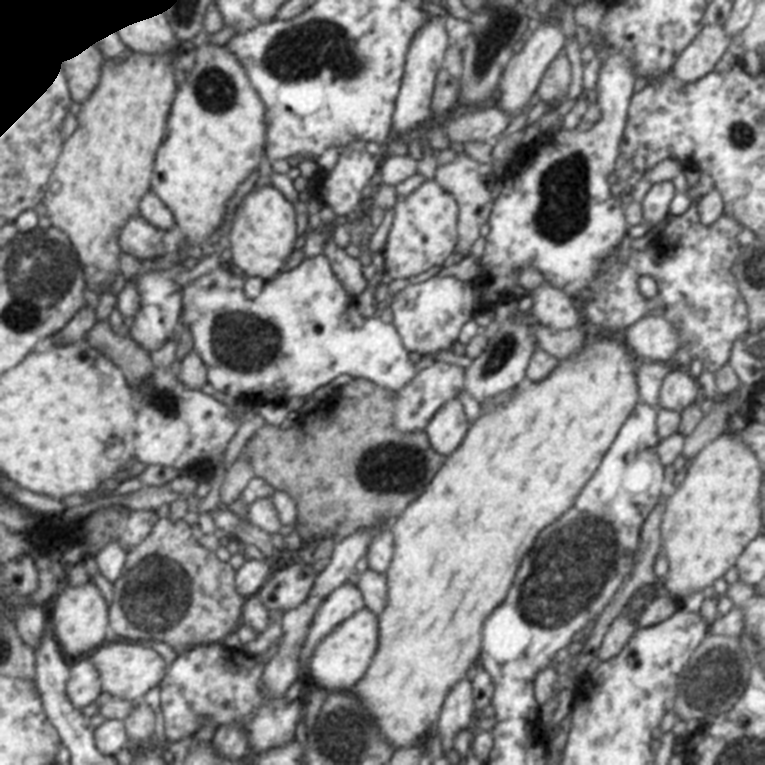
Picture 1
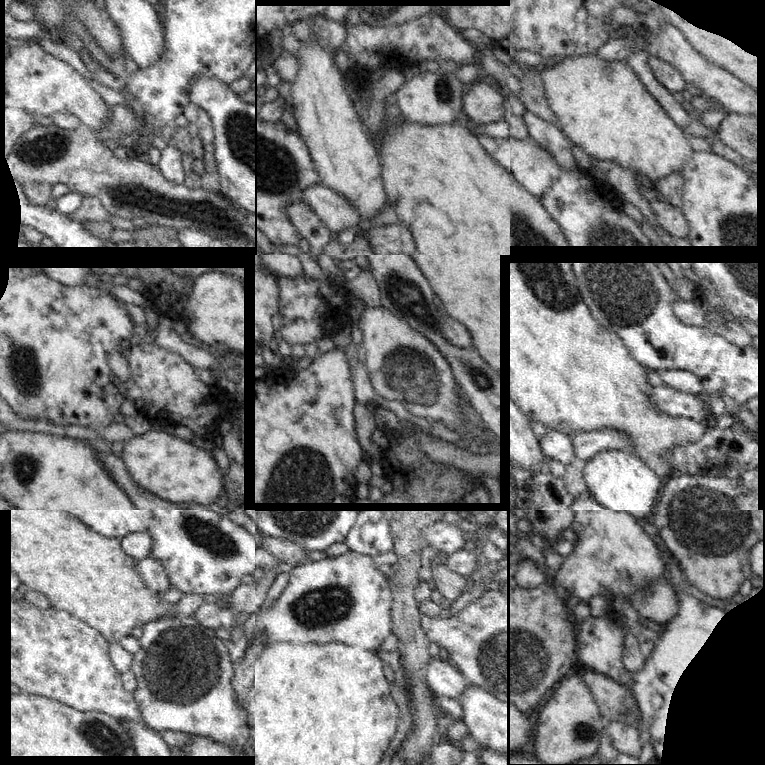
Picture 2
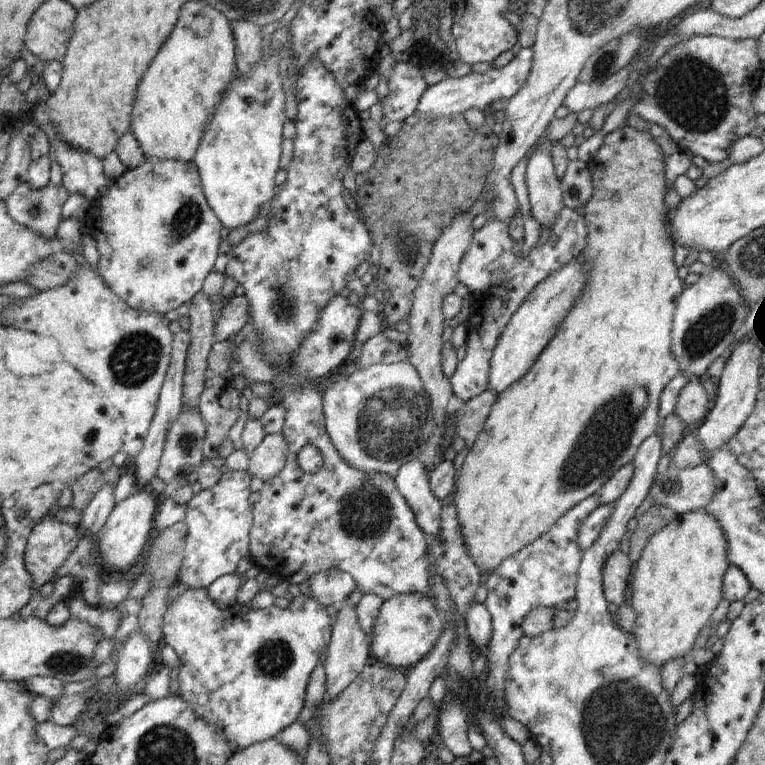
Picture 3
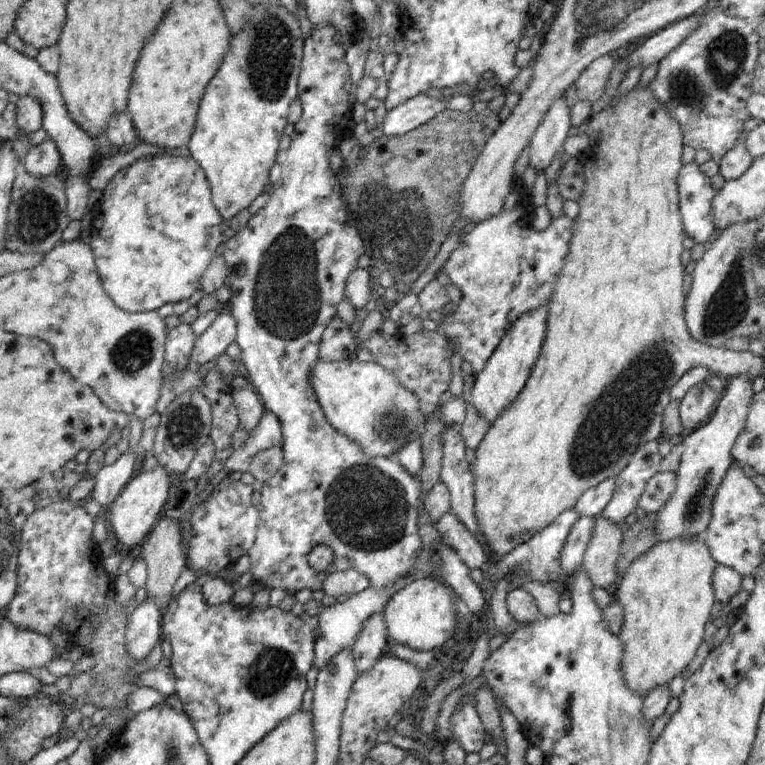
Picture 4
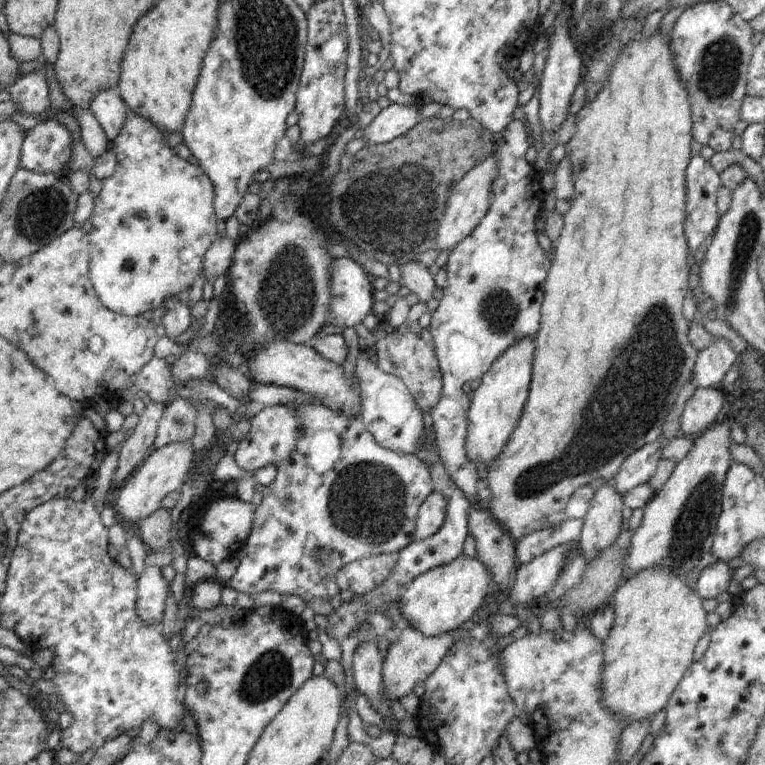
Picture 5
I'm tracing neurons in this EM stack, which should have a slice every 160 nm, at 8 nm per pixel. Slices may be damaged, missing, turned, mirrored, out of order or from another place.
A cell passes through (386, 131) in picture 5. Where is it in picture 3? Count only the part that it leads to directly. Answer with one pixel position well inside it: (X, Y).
(477, 91)

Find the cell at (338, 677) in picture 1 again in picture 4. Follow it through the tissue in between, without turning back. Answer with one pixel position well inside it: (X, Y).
(422, 616)

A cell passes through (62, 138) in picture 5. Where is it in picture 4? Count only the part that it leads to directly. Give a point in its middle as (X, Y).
(44, 160)

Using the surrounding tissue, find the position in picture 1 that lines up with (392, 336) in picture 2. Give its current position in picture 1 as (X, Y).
(426, 390)

